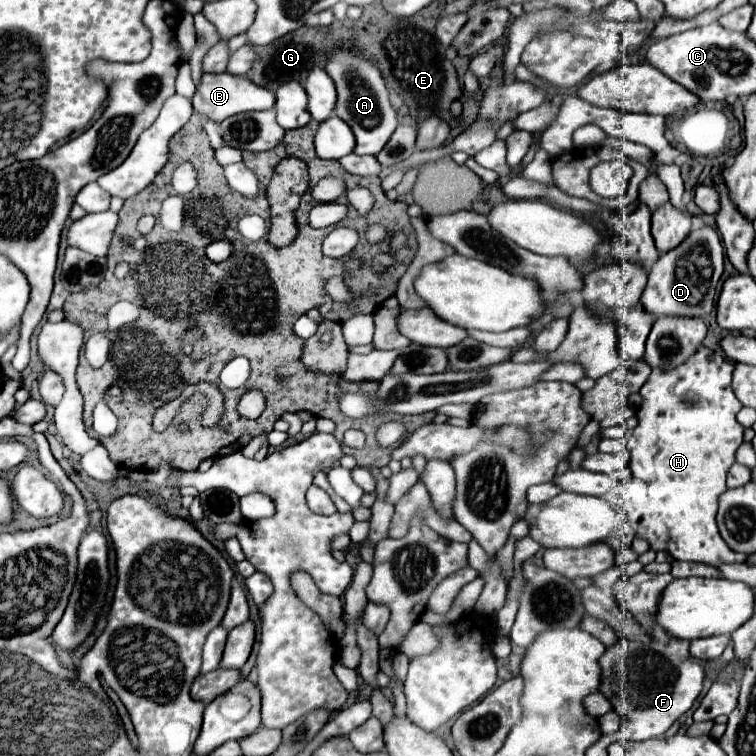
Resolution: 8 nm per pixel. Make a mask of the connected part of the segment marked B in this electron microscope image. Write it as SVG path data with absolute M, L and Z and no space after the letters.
M205 73L201 79L201 85L197 87L197 93L193 95L193 109L199 115L203 115L203 119L211 119L217 123L237 113L265 111L265 109L271 109L273 105L275 105L275 95L269 89L255 85L247 77L239 77L231 73Z

